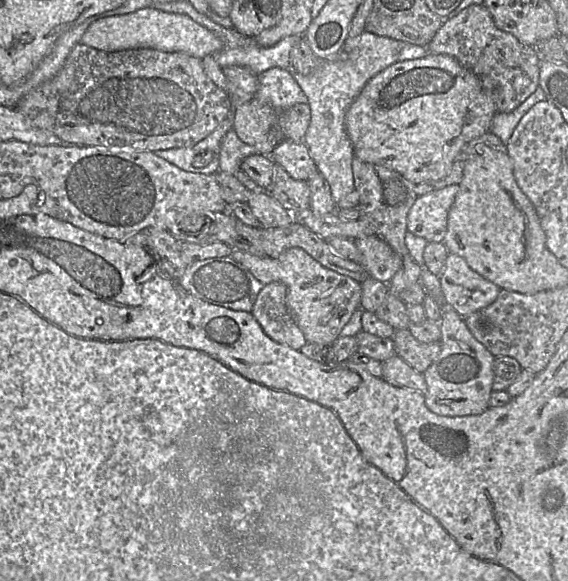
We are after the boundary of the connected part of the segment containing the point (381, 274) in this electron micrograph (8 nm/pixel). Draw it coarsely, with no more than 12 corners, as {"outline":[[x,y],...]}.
{"outline":[[377,235],[355,239],[370,277],[388,283],[402,258]]}

